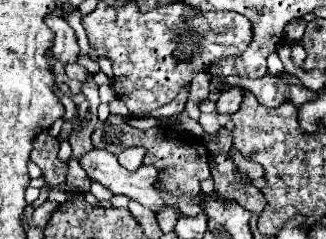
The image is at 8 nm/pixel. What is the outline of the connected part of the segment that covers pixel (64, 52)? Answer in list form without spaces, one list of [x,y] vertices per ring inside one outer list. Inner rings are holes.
[[[48,16],[48,26],[54,30],[56,38],[54,38],[54,46],[52,46],[52,56],[56,60],[60,60],[62,64],[70,64],[76,62],[80,48],[76,42],[76,34],[74,30],[68,26],[68,22],[62,16]]]

